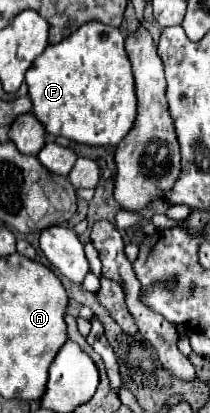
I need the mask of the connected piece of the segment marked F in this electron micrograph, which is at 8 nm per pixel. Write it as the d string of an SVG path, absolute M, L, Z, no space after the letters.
M86 22L62 42L50 44L26 72L26 84L30 100L34 104L34 116L44 124L50 136L64 136L68 140L90 146L116 146L134 124L134 78L124 48L124 36L114 26L102 22Z

